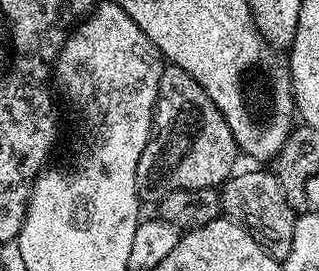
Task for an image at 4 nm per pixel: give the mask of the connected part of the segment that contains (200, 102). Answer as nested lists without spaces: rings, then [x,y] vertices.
[[[165,65],[158,80],[152,131],[138,160],[136,187],[141,203],[159,204],[170,192],[194,188],[219,188],[232,177],[238,147],[234,132],[218,112],[214,100],[206,96],[202,84],[182,68]]]

